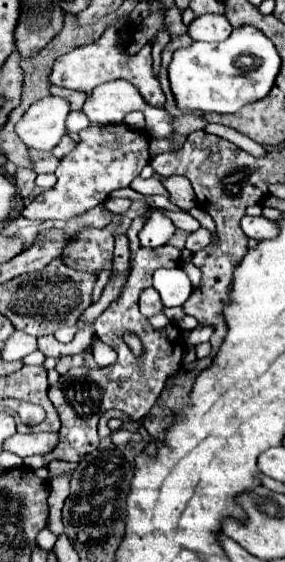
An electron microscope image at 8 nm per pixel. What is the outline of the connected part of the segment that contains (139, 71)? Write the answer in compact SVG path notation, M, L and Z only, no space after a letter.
M123 16L123 18L117 18L105 32L99 40L95 40L93 44L87 44L87 46L77 46L73 48L71 52L59 56L51 68L51 74L49 74L49 82L55 84L55 86L63 86L63 88L71 88L71 90L77 90L77 92L91 92L91 88L99 86L99 84L105 84L105 82L111 82L111 80L117 80L117 78L123 78L127 82L131 82L143 96L143 100L149 104L149 106L155 106L155 108L163 108L165 104L165 94L159 86L159 80L153 76L153 70L151 70L151 46L143 46L137 54L127 54L127 46L121 44L123 36L129 34L129 28L127 28L127 22L129 22L129 16Z

